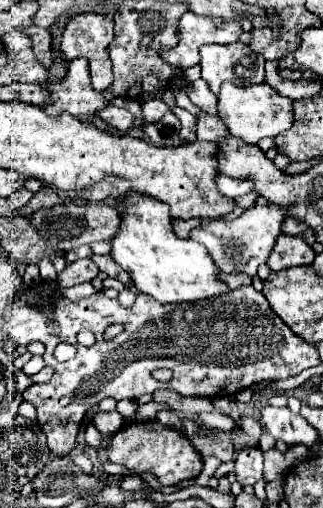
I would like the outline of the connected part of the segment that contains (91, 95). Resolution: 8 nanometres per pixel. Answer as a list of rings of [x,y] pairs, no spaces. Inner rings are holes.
[[[84,58],[70,60],[66,76],[60,82],[48,82],[46,90],[52,94],[48,114],[60,114],[66,110],[74,116],[84,116],[98,112],[108,104],[108,100],[92,88],[88,62]]]

